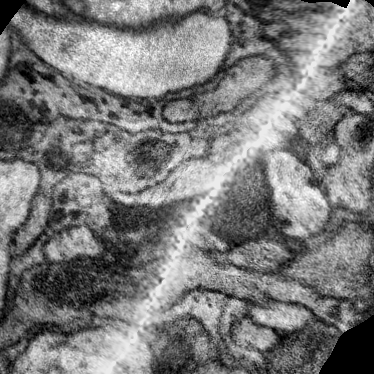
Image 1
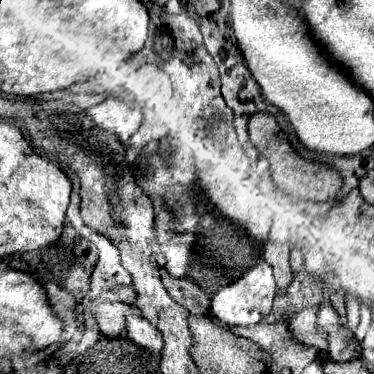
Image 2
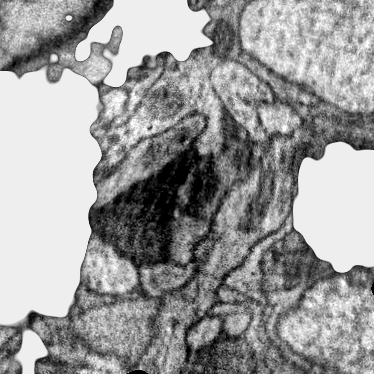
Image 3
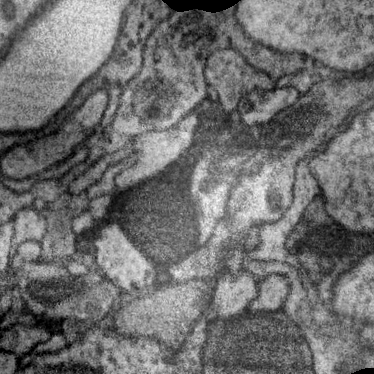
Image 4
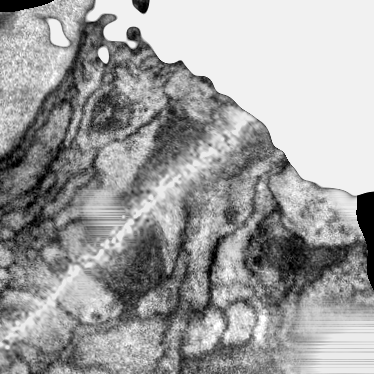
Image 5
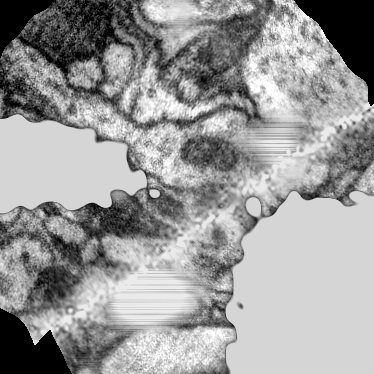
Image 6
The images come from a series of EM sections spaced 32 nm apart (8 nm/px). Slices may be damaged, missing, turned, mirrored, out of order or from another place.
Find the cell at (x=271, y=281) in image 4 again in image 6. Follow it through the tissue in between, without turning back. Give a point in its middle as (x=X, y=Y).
(x=117, y=63)

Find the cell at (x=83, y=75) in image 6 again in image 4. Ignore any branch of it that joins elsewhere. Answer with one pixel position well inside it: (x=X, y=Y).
(x=231, y=296)

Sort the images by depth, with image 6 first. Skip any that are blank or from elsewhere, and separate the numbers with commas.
6, 3, 2, 1, 5, 4

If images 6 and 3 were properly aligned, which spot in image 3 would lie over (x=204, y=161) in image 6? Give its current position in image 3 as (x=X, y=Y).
(x=253, y=202)

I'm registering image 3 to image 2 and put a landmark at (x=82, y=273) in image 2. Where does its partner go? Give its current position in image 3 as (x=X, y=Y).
(x=276, y=276)

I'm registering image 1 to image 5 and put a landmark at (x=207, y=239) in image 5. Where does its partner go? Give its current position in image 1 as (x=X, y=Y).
(x=189, y=277)

